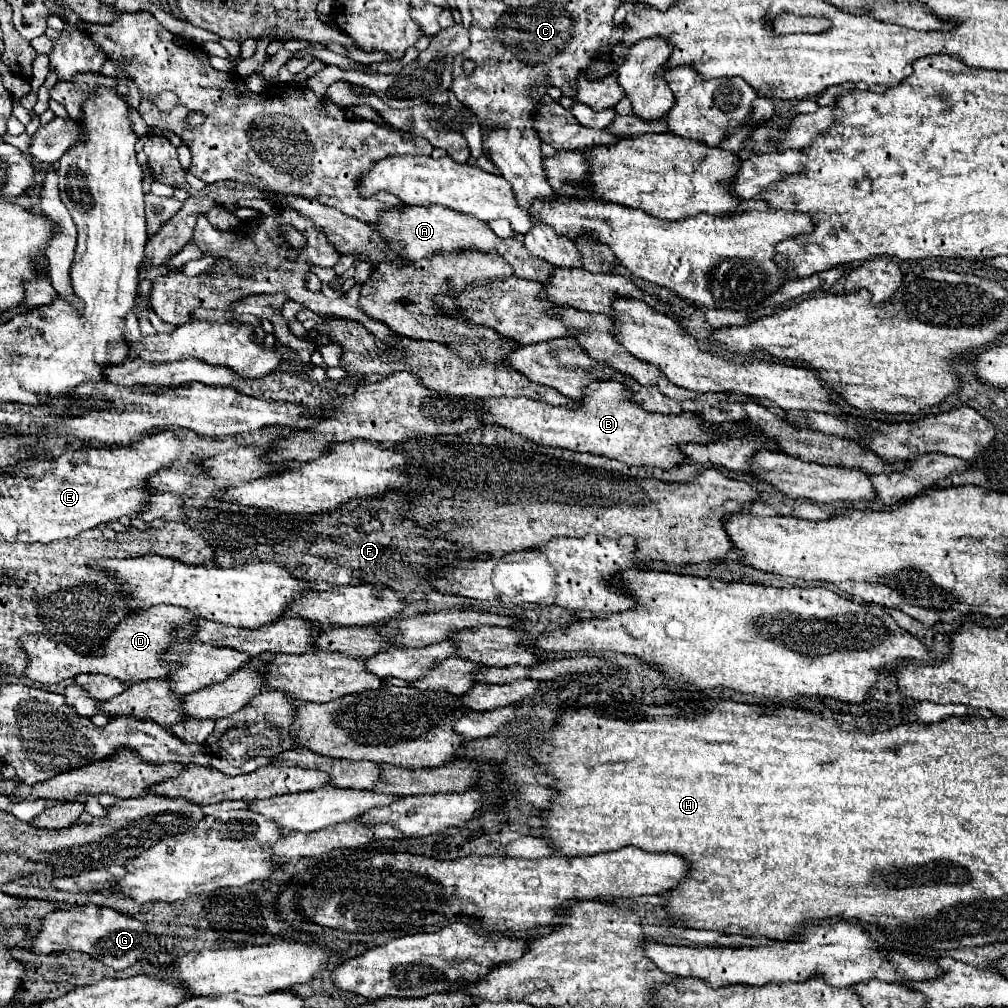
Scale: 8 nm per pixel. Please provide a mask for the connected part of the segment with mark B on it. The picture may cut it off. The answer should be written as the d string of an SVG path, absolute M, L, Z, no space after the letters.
M592 382L586 386L580 406L552 406L532 398L484 398L480 408L488 418L536 444L558 446L576 452L598 454L606 458L620 460L632 466L656 466L670 470L684 462L684 454L678 450L680 444L698 442L704 444L712 440L712 434L706 434L704 422L690 414L652 414L628 402L626 390L618 382Z

